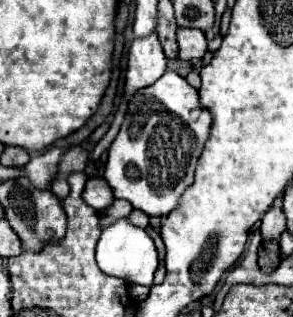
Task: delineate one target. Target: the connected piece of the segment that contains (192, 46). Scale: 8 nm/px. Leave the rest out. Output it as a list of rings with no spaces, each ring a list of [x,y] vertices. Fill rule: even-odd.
[[[177,29],[177,45],[179,45],[179,59],[195,63],[207,51],[207,39],[203,31],[197,29]]]

